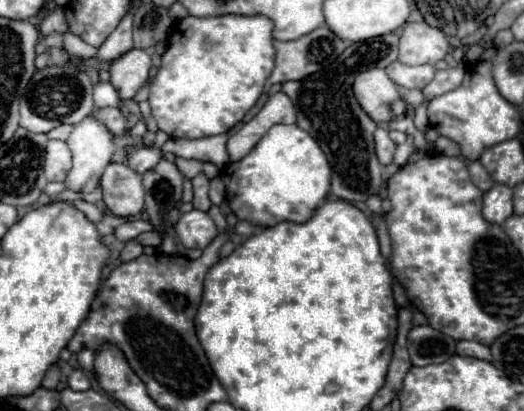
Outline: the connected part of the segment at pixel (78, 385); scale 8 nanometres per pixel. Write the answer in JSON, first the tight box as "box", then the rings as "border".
{"box":[69,371,91,391],"border":[[[73,371],[69,375],[69,387],[73,391],[85,391],[85,389],[91,387],[91,383],[89,383],[89,377],[83,371]]]}

